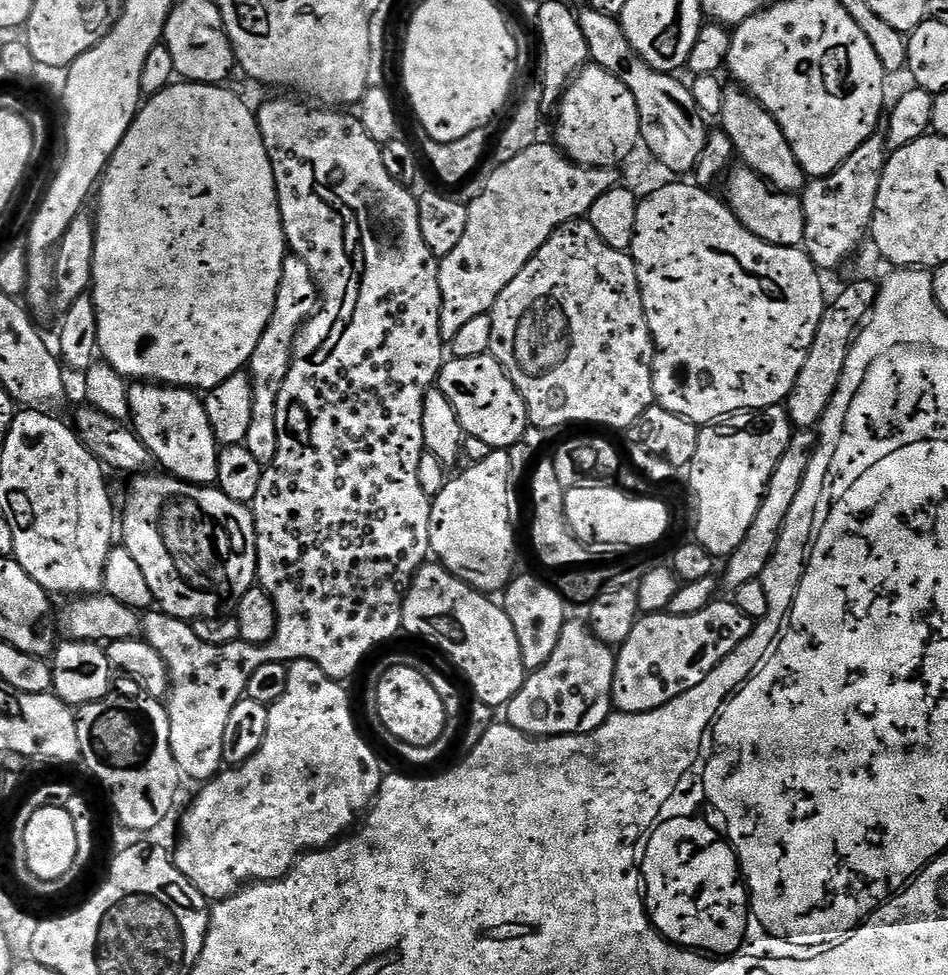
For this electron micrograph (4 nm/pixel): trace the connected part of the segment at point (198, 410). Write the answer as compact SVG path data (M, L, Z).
M136 382L128 389L128 414L131 427L138 439L152 451L153 461L161 464L163 471L169 476L176 476L191 484L212 486L218 478L218 458L220 453L216 443L216 435L210 426L210 418L206 418L204 401L191 388L178 388L155 382Z

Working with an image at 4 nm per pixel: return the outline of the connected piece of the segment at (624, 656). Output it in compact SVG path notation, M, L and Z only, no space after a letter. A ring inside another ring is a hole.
M717 598L698 614L675 616L667 612L641 615L630 638L619 645L612 687L612 706L626 714L658 710L678 694L694 690L752 632L754 622L728 598Z

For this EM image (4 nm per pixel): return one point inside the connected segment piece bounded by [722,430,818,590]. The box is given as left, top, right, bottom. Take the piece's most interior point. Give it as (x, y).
(749, 562)

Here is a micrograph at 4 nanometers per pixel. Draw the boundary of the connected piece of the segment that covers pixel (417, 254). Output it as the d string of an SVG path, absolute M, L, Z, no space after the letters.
M268 100L256 112L256 121L260 127L262 134L262 142L266 146L266 154L272 163L274 170L274 182L276 183L276 193L280 199L280 217L284 223L284 239L287 247L290 249L291 255L302 258L302 262L306 262L306 266L310 266L310 274L316 282L316 288L320 291L322 303L315 316L311 320L304 323L299 334L296 335L296 345L292 348L292 365L286 374L286 382L282 382L282 390L278 394L278 402L276 403L276 429L278 430L278 450L276 457L272 459L271 464L267 465L262 474L262 482L258 482L258 494L254 494L252 503L250 505L252 516L256 519L256 574L258 577L259 587L265 588L266 591L278 594L278 603L276 605L276 633L270 642L265 644L245 644L237 642L234 644L227 644L221 648L210 646L210 642L202 642L202 638L198 638L198 634L194 634L191 623L187 620L179 620L173 616L169 616L163 610L152 610L143 617L142 620L142 636L147 640L150 647L158 650L158 654L162 654L162 662L166 662L168 667L168 682L169 689L166 697L166 707L168 710L168 717L170 718L170 750L174 754L174 762L178 762L181 773L185 777L188 776L192 780L200 780L199 782L207 782L221 771L224 764L224 755L222 754L222 738L226 735L226 721L230 719L230 714L234 711L234 706L238 706L240 700L245 699L248 691L248 676L254 674L254 670L258 670L258 666L266 666L270 662L278 662L279 664L288 664L293 660L313 660L322 671L328 675L332 680L337 682L347 681L347 676L371 654L372 648L376 648L379 644L384 644L387 640L392 640L396 635L401 635L402 625L404 622L404 594L412 584L412 575L414 575L423 564L429 559L430 549L428 543L430 542L430 510L432 509L432 502L430 497L426 494L426 490L422 490L422 482L418 482L418 462L422 462L424 453L424 439L422 438L422 402L424 395L432 389L437 383L440 371L446 359L446 342L442 338L442 330L440 329L440 311L442 310L442 290L440 289L440 260L430 250L430 246L426 246L426 238L422 238L422 226L418 226L418 199L412 196L413 189L411 187L394 182L394 178L390 178L390 173L386 171L386 166L382 166L382 147L374 142L374 138L370 138L370 134L366 134L366 126L362 126L359 115L352 114L347 116L347 111L333 110L328 106L316 106L320 108L311 108L308 104L299 104L296 100Z

